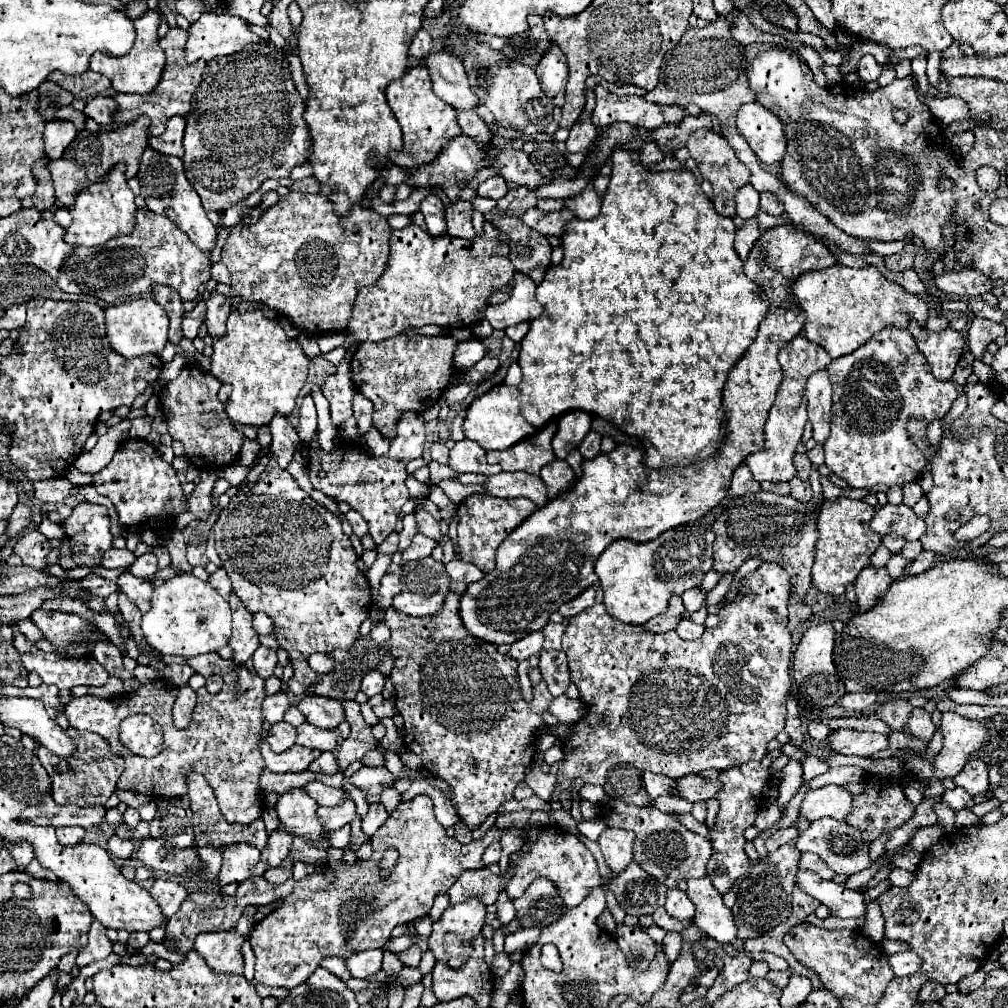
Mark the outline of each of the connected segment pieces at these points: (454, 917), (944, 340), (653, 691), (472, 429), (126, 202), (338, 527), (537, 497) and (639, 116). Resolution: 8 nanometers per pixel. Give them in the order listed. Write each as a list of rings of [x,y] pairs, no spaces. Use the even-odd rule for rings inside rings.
[[[478,899],[450,905],[434,923],[428,937],[430,951],[438,963],[458,969],[472,951],[472,939],[482,931],[486,907]]]
[[[910,321],[908,331],[918,343],[918,349],[924,353],[930,371],[936,379],[948,381],[954,375],[954,369],[958,365],[958,359],[964,349],[964,337],[962,333],[948,327],[946,331],[932,333],[928,329],[922,329],[916,321]]]
[[[762,563],[756,571],[748,573],[746,577],[742,577],[742,591],[736,597],[736,601],[720,609],[720,623],[716,627],[706,627],[698,641],[684,641],[684,639],[680,639],[676,635],[676,631],[656,635],[656,633],[644,631],[642,627],[622,625],[614,617],[610,617],[606,613],[602,603],[594,603],[592,607],[588,607],[580,615],[572,617],[570,625],[566,627],[564,639],[562,639],[562,651],[568,655],[570,677],[572,677],[572,683],[582,693],[582,701],[588,705],[588,715],[584,719],[580,719],[578,725],[574,725],[572,737],[562,745],[564,747],[564,759],[562,759],[562,767],[558,771],[558,787],[556,787],[556,793],[552,795],[552,801],[560,799],[562,791],[570,793],[570,787],[572,787],[574,779],[582,779],[584,783],[604,785],[606,771],[610,767],[614,767],[614,765],[620,765],[620,763],[634,765],[640,771],[650,771],[650,773],[656,773],[656,775],[666,775],[666,777],[678,779],[682,775],[700,773],[704,769],[720,769],[720,771],[724,771],[724,769],[748,763],[752,759],[754,761],[762,759],[766,755],[768,741],[774,739],[784,729],[784,721],[786,721],[786,693],[790,691],[788,663],[790,663],[790,655],[792,655],[792,639],[790,639],[790,633],[788,633],[788,599],[790,599],[790,583],[788,581],[790,581],[790,577],[780,565]],[[730,681],[732,681],[732,685],[736,683],[736,685],[742,685],[742,687],[734,693],[728,687]]]
[[[503,383],[490,389],[484,395],[474,397],[466,409],[466,417],[464,417],[464,425],[462,425],[464,435],[472,441],[478,441],[486,451],[504,451],[504,449],[516,445],[520,439],[536,433],[536,429],[530,427],[530,423],[526,423],[526,419],[522,419],[520,405],[518,387]]]
[[[124,163],[114,165],[110,169],[110,175],[102,183],[94,183],[78,195],[76,203],[68,209],[72,215],[72,225],[66,229],[66,235],[64,235],[68,245],[86,245],[86,247],[104,245],[112,237],[128,235],[134,231],[136,205],[134,205],[134,193],[126,183],[124,171],[126,171]]]
[[[272,457],[266,465],[264,475],[256,483],[242,485],[232,497],[230,505],[224,507],[214,523],[216,529],[216,551],[222,559],[222,567],[232,579],[236,597],[248,611],[262,611],[274,621],[272,635],[278,641],[278,649],[288,651],[294,677],[288,681],[288,689],[294,695],[304,695],[316,681],[316,673],[308,665],[308,657],[316,651],[332,653],[334,649],[350,649],[358,637],[358,629],[370,615],[372,597],[366,575],[354,565],[358,555],[350,539],[342,533],[342,523],[318,505],[308,493],[304,493],[294,477],[278,465]]]
[[[522,471],[518,473],[498,473],[488,477],[484,483],[490,495],[502,497],[502,499],[516,499],[516,497],[528,497],[536,503],[536,507],[544,507],[548,499],[546,485],[538,475],[526,475]]]
[[[596,87],[596,109],[592,123],[596,127],[608,127],[612,123],[630,123],[642,129],[658,129],[662,125],[678,125],[684,119],[684,109],[678,105],[656,105],[642,97],[614,95],[604,87]]]

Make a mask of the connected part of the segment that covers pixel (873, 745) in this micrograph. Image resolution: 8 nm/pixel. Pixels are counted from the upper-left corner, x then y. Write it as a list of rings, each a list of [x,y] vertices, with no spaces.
[[[836,729],[828,737],[828,747],[840,755],[868,757],[882,749],[888,749],[888,737],[880,733],[866,733],[854,729]]]

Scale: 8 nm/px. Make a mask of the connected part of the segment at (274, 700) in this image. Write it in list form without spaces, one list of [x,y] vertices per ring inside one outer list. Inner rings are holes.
[[[278,691],[274,695],[268,695],[264,699],[264,705],[262,705],[262,713],[264,713],[264,719],[274,725],[278,721],[284,719],[284,713],[286,713],[286,707],[290,707],[290,701],[286,697],[284,691]]]

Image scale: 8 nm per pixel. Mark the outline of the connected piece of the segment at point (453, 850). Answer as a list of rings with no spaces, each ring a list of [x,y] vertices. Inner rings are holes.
[[[418,795],[412,801],[402,803],[374,833],[374,855],[368,861],[334,865],[336,883],[328,883],[320,873],[306,875],[294,885],[294,891],[282,905],[254,927],[254,933],[250,933],[250,943],[256,955],[254,979],[264,985],[294,989],[318,969],[324,957],[348,959],[364,949],[382,949],[396,925],[428,915],[436,893],[446,893],[464,871],[480,869],[482,853],[490,843],[498,841],[502,833],[504,831],[492,827],[482,839],[462,845],[456,839],[446,837],[444,827],[432,813],[430,797]],[[386,847],[396,847],[400,859],[394,873],[388,879],[382,879],[378,875],[378,863]]]

